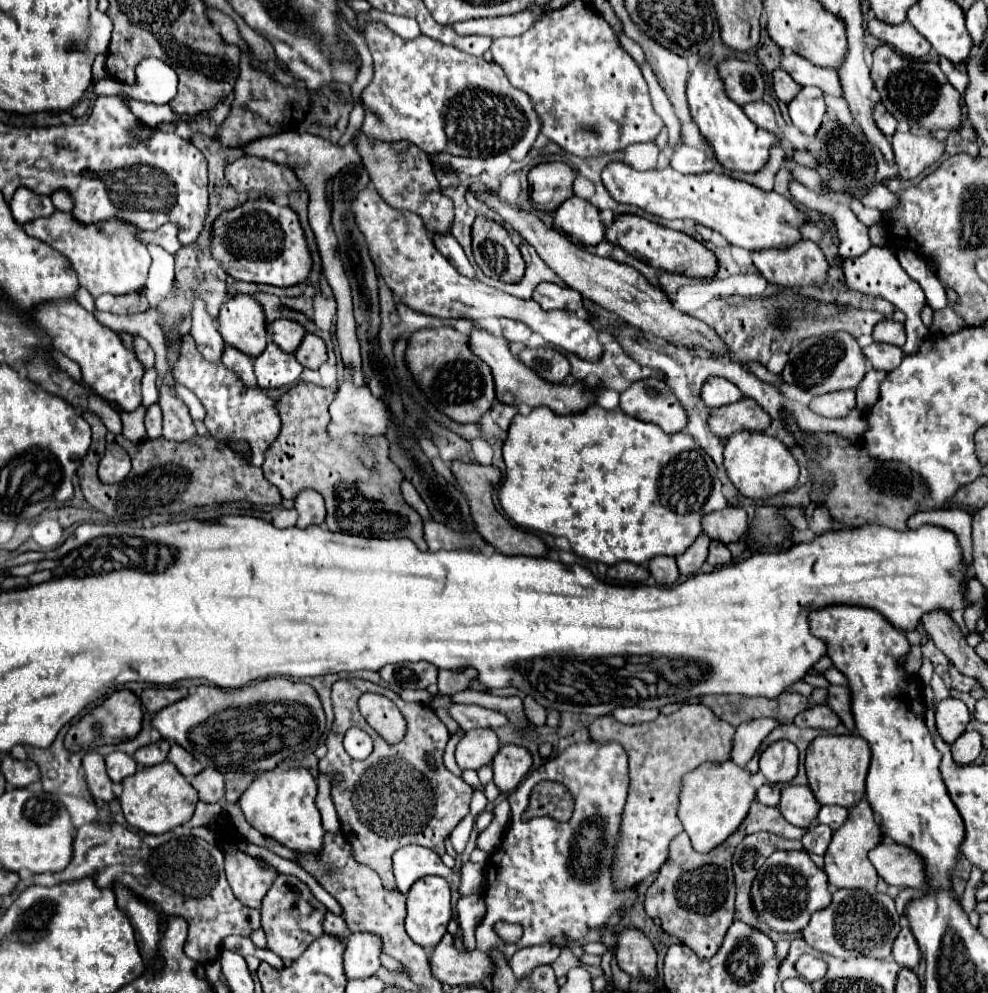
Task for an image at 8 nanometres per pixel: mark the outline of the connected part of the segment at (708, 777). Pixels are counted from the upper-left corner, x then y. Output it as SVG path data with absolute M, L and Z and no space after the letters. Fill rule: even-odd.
M733 761L703 763L695 771L687 773L683 779L683 791L679 795L677 815L685 827L685 833L691 837L693 847L699 853L707 853L721 845L743 823L751 803L755 801L755 795L757 791L751 785L751 773Z

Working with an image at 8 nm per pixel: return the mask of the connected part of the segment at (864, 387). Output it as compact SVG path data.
M867 371L867 375L863 377L863 381L857 385L857 409L859 411L867 411L877 399L879 399L879 385L883 381L885 373L883 371Z

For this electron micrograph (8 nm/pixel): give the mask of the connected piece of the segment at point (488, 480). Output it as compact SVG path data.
M455 461L453 463L453 473L457 477L457 483L461 487L461 491L465 493L469 505L471 505L471 515L477 527L477 533L495 547L495 551L499 551L501 555L525 555L525 557L547 557L549 549L547 545L535 535L535 533L527 533L521 531L517 527L513 527L513 523L503 517L493 503L493 485L499 483L501 479L501 471L497 467L483 467L483 465L469 465L469 463L461 463Z

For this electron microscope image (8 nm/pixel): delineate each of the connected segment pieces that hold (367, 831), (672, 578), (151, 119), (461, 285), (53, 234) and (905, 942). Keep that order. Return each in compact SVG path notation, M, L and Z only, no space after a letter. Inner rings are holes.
M365 679L335 681L331 699L335 721L325 741L327 755L319 761L319 773L327 773L331 779L331 797L341 821L341 831L351 843L353 857L361 865L373 869L381 877L383 887L391 891L395 889L391 855L407 843L423 845L433 849L437 855L445 855L443 841L469 813L473 791L461 777L455 777L451 771L445 769L443 751L449 741L449 731L429 705L403 701L391 689L379 687ZM365 691L381 693L401 709L407 721L407 733L403 741L389 745L367 725L357 709L357 699ZM351 727L359 727L373 737L375 749L363 761L351 759L343 749L343 735ZM429 759L433 759L435 767L429 765ZM337 773L341 775L341 781L333 779Z
M653 557L647 567L659 585L673 585L679 577L675 557Z
M123 95L123 99L127 101L129 109L133 109L133 113L143 119L145 123L149 123L151 127L159 125L159 123L171 123L171 121L181 121L179 117L175 117L171 113L169 105L151 105L151 103L141 103L141 101L133 101L129 97Z
M365 189L365 193L359 193L359 197L353 201L353 211L359 229L367 239L369 253L379 267L379 275L385 279L389 289L393 289L393 293L399 295L401 301L411 309L441 319L517 319L523 321L531 331L539 333L553 347L575 353L587 361L597 361L601 357L603 347L597 339L599 333L585 317L559 309L543 311L541 305L537 305L533 299L519 299L481 281L471 281L461 273L455 273L451 263L435 249L431 237L425 233L421 217L409 211L391 209L375 189Z
M55 211L47 219L33 219L23 225L29 237L41 239L59 253L63 253L75 273L79 275L79 285L85 287L95 299L101 293L125 295L143 289L147 271L151 265L151 255L147 247L137 241L137 229L133 225L123 225L123 221L101 221L95 225L83 225L73 219L71 213Z
M903 927L899 931L899 937L893 943L893 959L907 969L915 969L921 955L919 955L919 945L911 933L909 927Z

